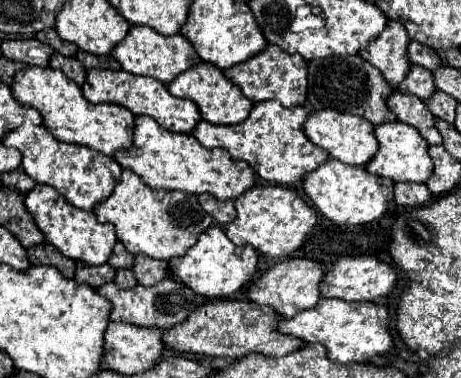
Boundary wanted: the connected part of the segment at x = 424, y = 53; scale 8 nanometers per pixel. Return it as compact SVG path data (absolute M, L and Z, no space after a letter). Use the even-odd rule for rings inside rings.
M410 42L410 44L408 44L408 60L410 60L412 64L424 66L424 68L428 68L428 70L436 70L436 68L440 66L438 54L436 54L432 48L428 48L428 46L420 44L420 42Z

